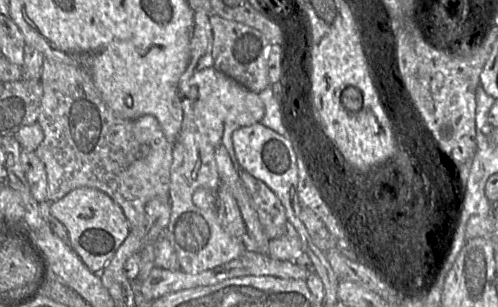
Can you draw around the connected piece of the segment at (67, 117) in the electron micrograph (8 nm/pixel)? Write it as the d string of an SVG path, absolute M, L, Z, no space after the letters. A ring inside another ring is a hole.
M45 58L42 65L40 82L43 88L43 95L40 105L40 112L36 123L38 123L42 128L44 138L41 144L35 149L35 154L40 158L40 160L45 165L48 182L46 199L50 202L54 202L63 198L65 195L67 195L70 191L72 191L75 188L79 187L96 188L109 195L114 200L114 202L116 202L121 207L131 228L137 225L141 225L141 223L143 222L143 218L145 217L144 208L146 203L155 197L167 197L169 194L170 169L173 160L172 156L173 144L171 144L165 137L165 134L157 119L152 115L143 115L133 120L127 120L116 115L103 100L100 92L98 91L92 80L90 73L79 66L69 65L59 61ZM141 145L147 145L149 148L149 152L144 157L139 156L140 154L139 148Z

